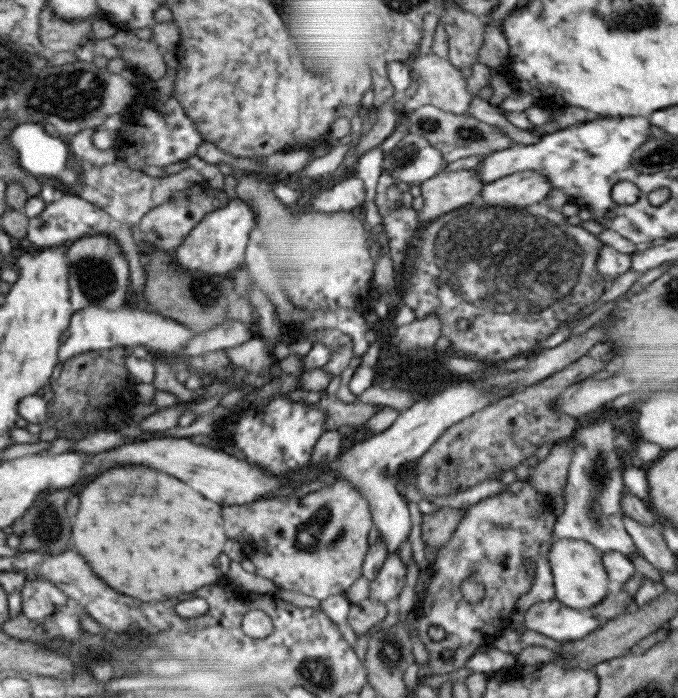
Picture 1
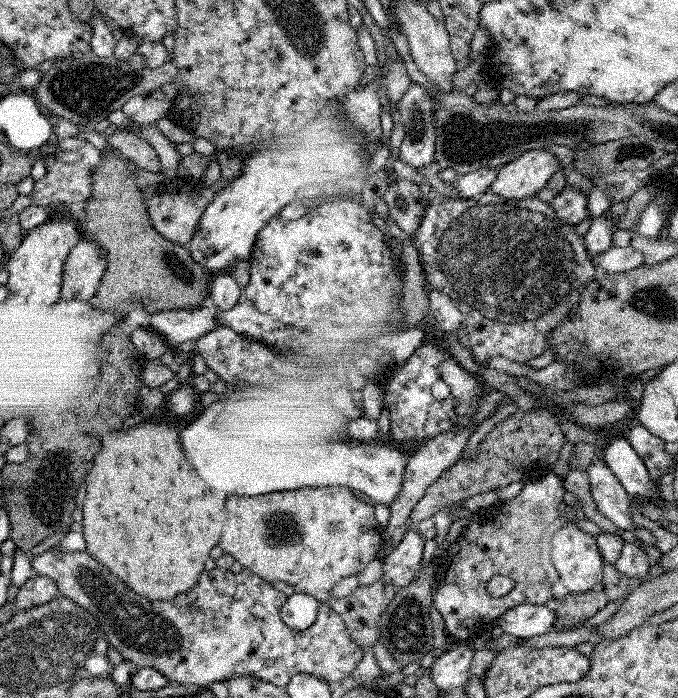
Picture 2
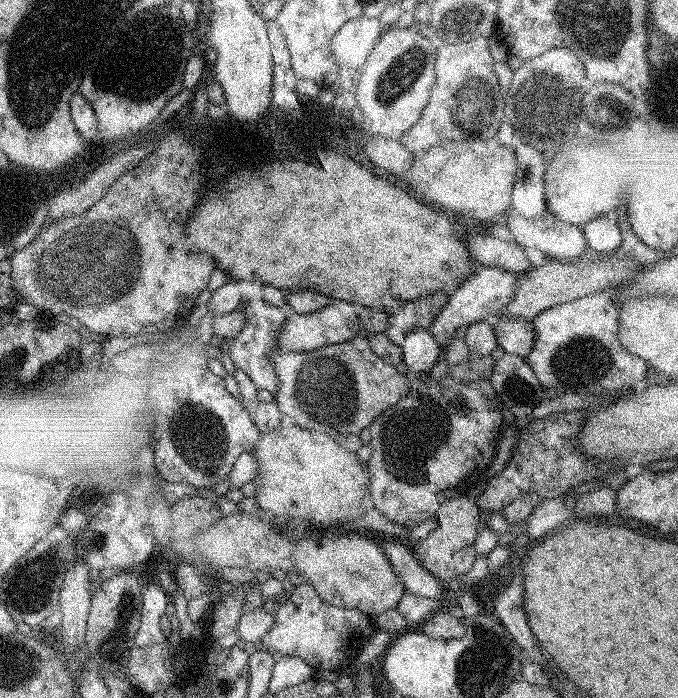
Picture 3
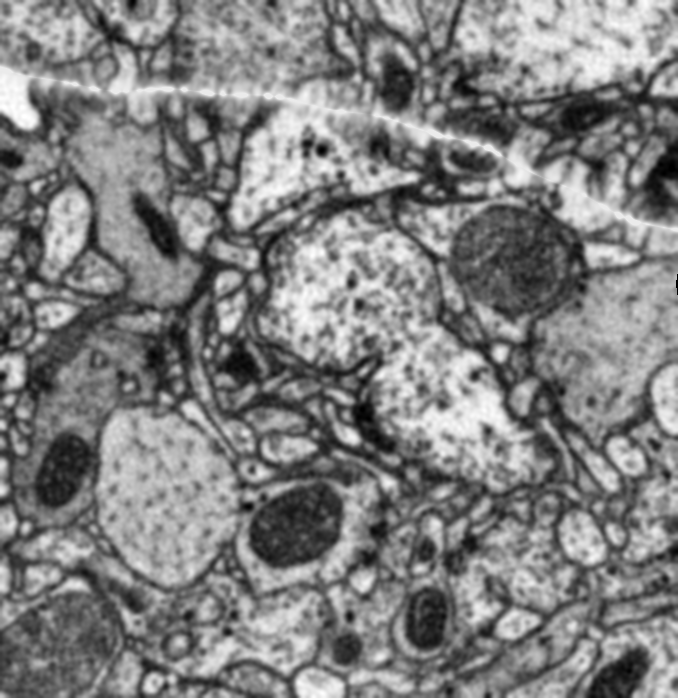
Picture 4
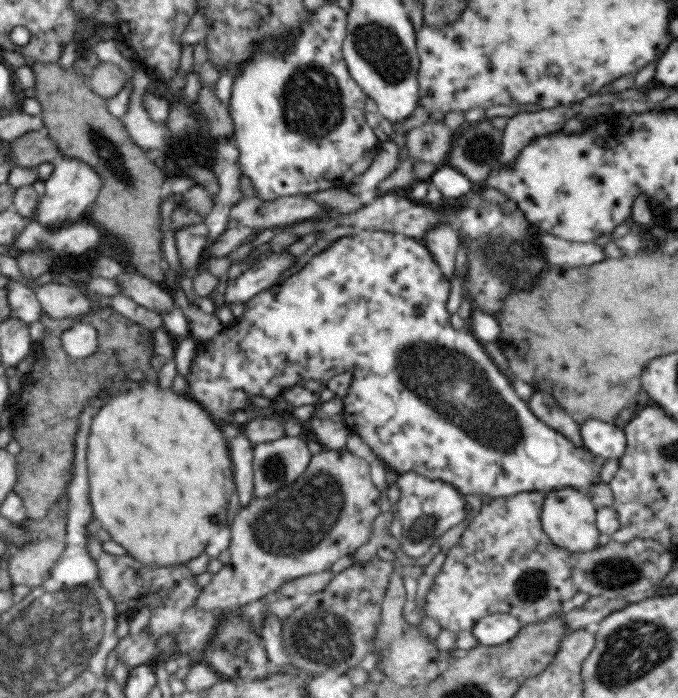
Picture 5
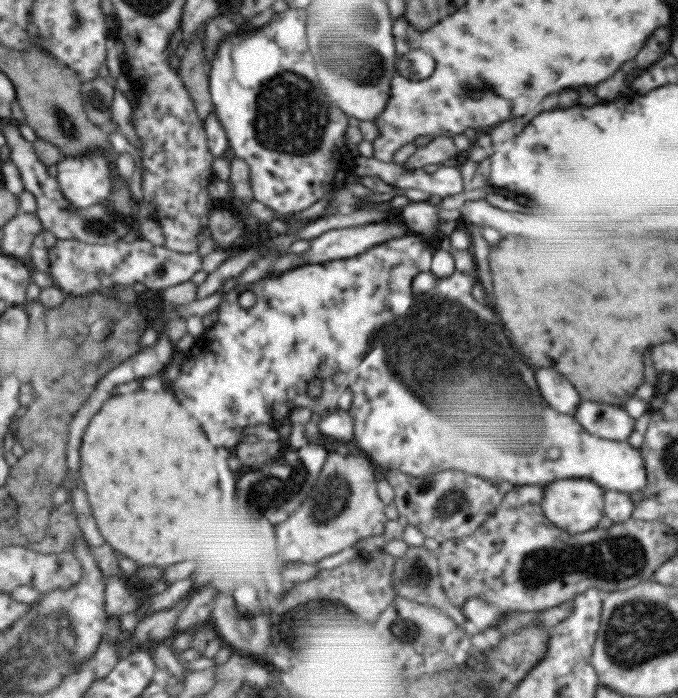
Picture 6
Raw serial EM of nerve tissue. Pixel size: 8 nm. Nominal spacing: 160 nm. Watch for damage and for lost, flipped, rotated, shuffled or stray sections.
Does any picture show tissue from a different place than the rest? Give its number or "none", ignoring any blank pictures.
3

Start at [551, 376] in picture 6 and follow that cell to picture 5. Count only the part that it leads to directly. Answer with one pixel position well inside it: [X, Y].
[541, 405]

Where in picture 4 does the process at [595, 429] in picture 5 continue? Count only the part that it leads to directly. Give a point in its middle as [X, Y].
[630, 461]

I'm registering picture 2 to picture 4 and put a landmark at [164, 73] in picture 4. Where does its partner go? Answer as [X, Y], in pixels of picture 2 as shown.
[173, 73]

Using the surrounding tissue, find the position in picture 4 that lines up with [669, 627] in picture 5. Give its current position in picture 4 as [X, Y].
[677, 629]

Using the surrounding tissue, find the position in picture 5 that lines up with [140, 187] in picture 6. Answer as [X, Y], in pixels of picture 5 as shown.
[147, 173]

